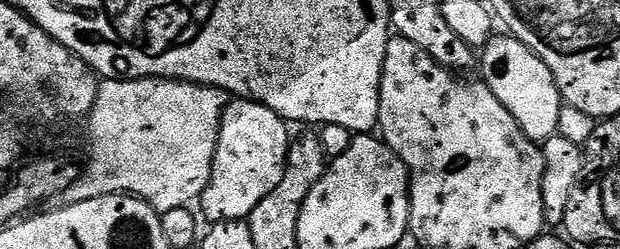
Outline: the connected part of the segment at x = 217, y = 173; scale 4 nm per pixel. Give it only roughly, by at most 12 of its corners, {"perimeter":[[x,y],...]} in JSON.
{"perimeter":[[256,100],[224,105],[212,224],[247,221],[282,182],[289,125]]}

